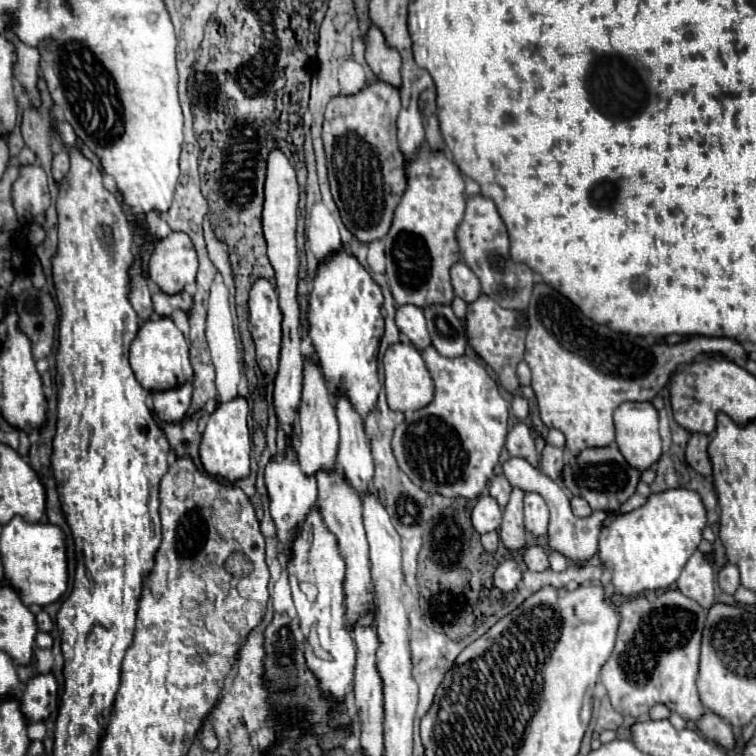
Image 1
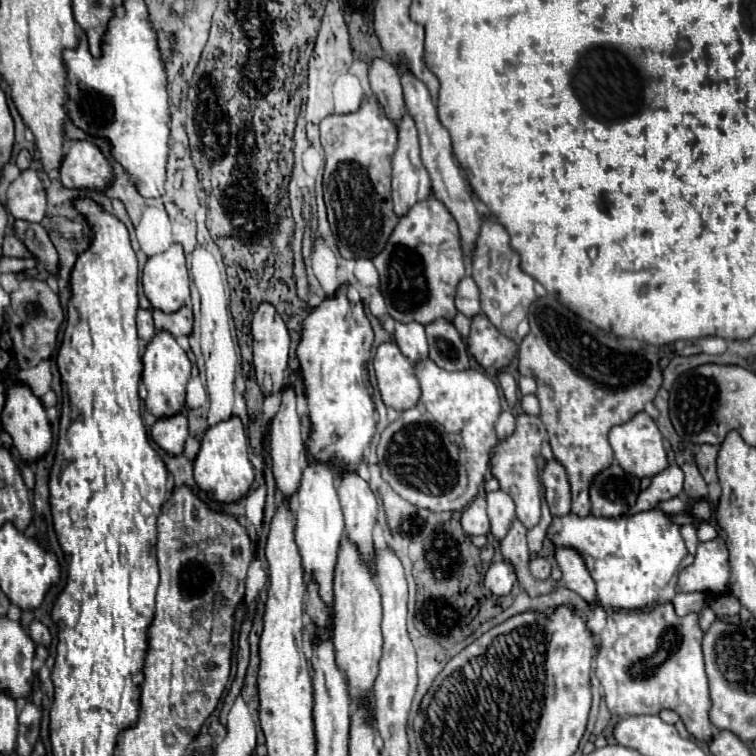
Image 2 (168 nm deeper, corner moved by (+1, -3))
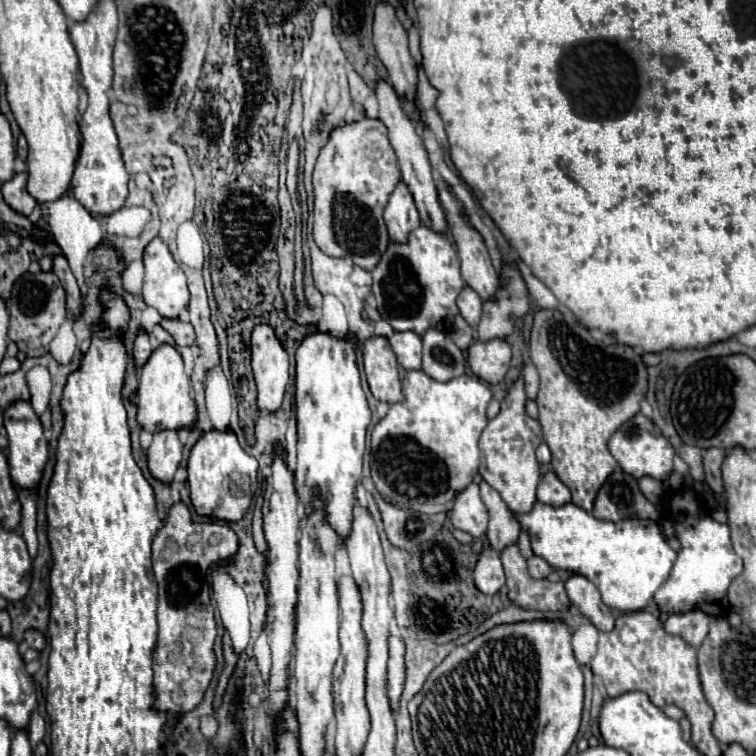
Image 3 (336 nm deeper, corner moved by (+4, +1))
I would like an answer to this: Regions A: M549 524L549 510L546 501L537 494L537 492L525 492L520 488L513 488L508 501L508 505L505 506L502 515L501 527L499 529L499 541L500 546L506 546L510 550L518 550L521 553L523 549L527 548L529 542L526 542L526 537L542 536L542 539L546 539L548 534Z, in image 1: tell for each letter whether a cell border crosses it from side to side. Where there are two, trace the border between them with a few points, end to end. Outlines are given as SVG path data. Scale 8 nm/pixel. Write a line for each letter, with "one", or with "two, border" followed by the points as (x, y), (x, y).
A: two, border (524, 493), (522, 498), (523, 525), (528, 535)

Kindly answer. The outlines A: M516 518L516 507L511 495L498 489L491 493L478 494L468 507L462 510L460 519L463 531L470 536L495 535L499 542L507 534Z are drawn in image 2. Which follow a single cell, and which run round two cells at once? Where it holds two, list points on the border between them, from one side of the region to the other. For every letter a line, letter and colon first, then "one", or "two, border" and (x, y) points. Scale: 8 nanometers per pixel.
A: two, border (485, 493), (486, 514), (489, 520), (490, 534)

